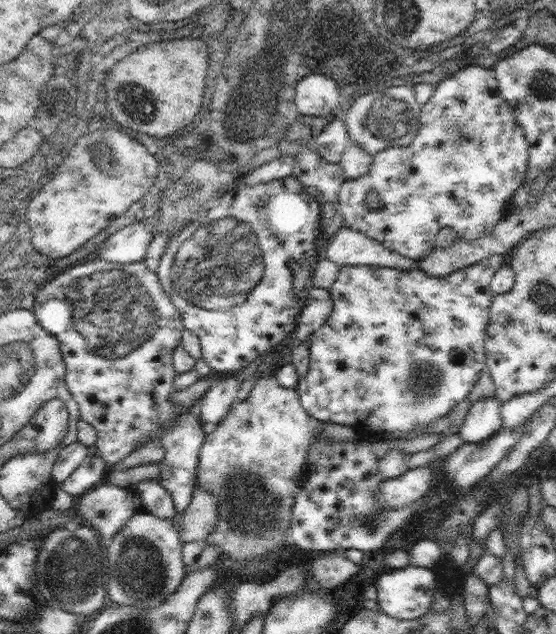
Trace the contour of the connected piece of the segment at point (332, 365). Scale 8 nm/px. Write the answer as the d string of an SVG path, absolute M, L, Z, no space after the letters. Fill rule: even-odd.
M494 254L490 258L484 258L476 264L467 266L464 270L454 271L444 277L430 276L418 267L404 270L403 268L382 267L377 264L342 265L334 284L329 288L333 302L332 314L318 330L309 336L309 369L306 376L299 378L296 386L299 401L304 410L323 423L356 426L369 429L376 434L385 432L385 434L393 434L394 437L403 436L404 438L410 438L410 436L407 437L407 434L413 429L427 428L439 417L448 415L458 402L462 402L469 396L486 366L485 339L493 299L491 280L502 264L502 255Z

